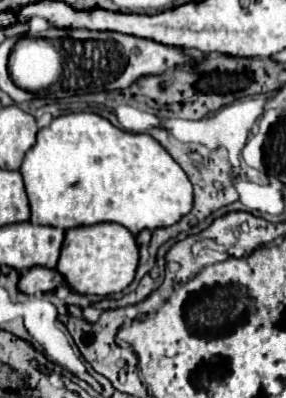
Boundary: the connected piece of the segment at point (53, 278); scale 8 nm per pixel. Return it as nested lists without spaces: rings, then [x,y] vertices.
[[[33,267],[21,273],[19,279],[19,291],[37,295],[37,293],[51,293],[57,283],[63,281],[63,275],[57,269],[45,269],[45,267]]]

